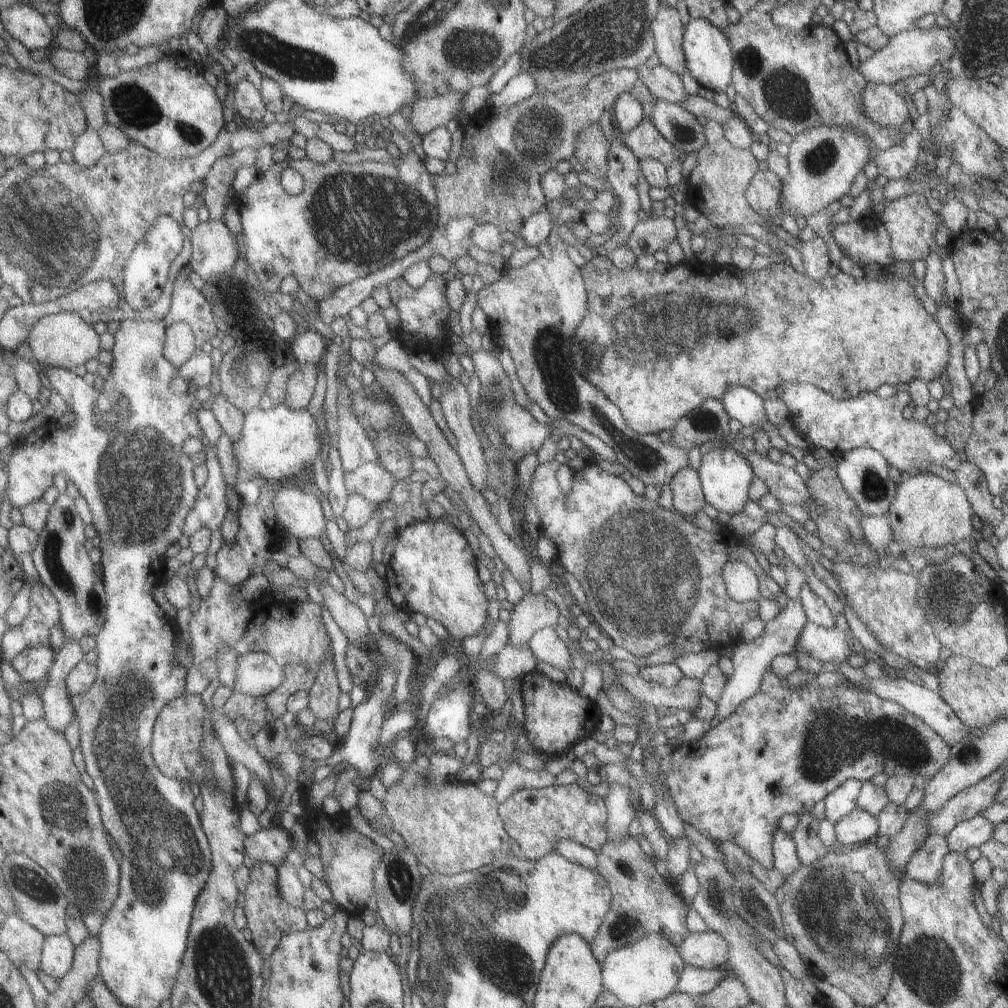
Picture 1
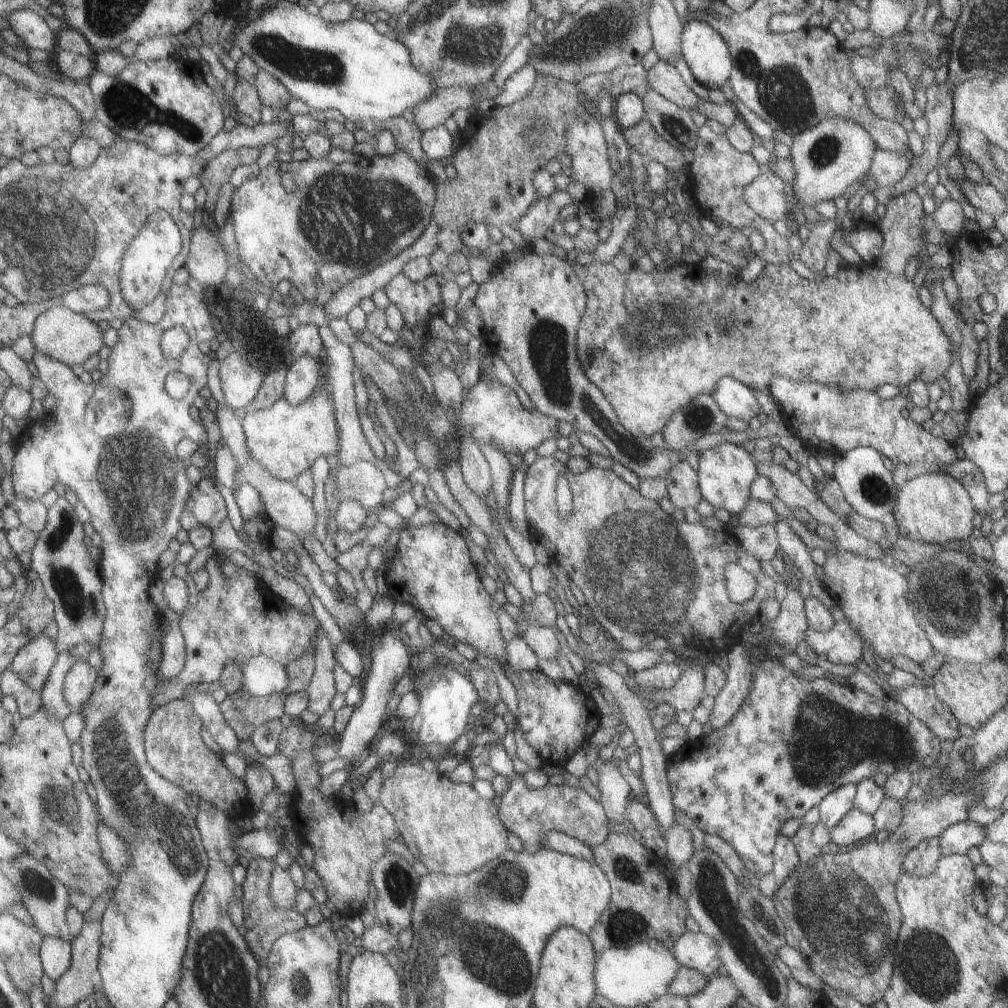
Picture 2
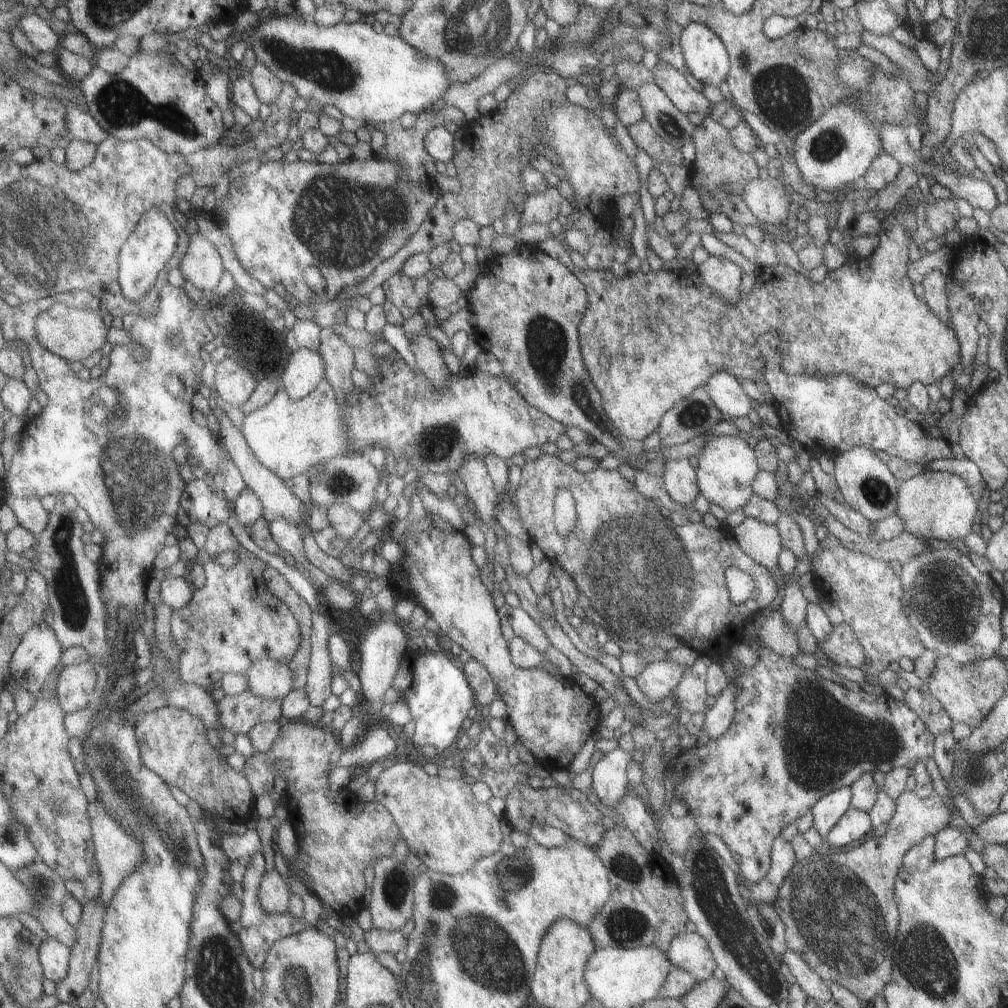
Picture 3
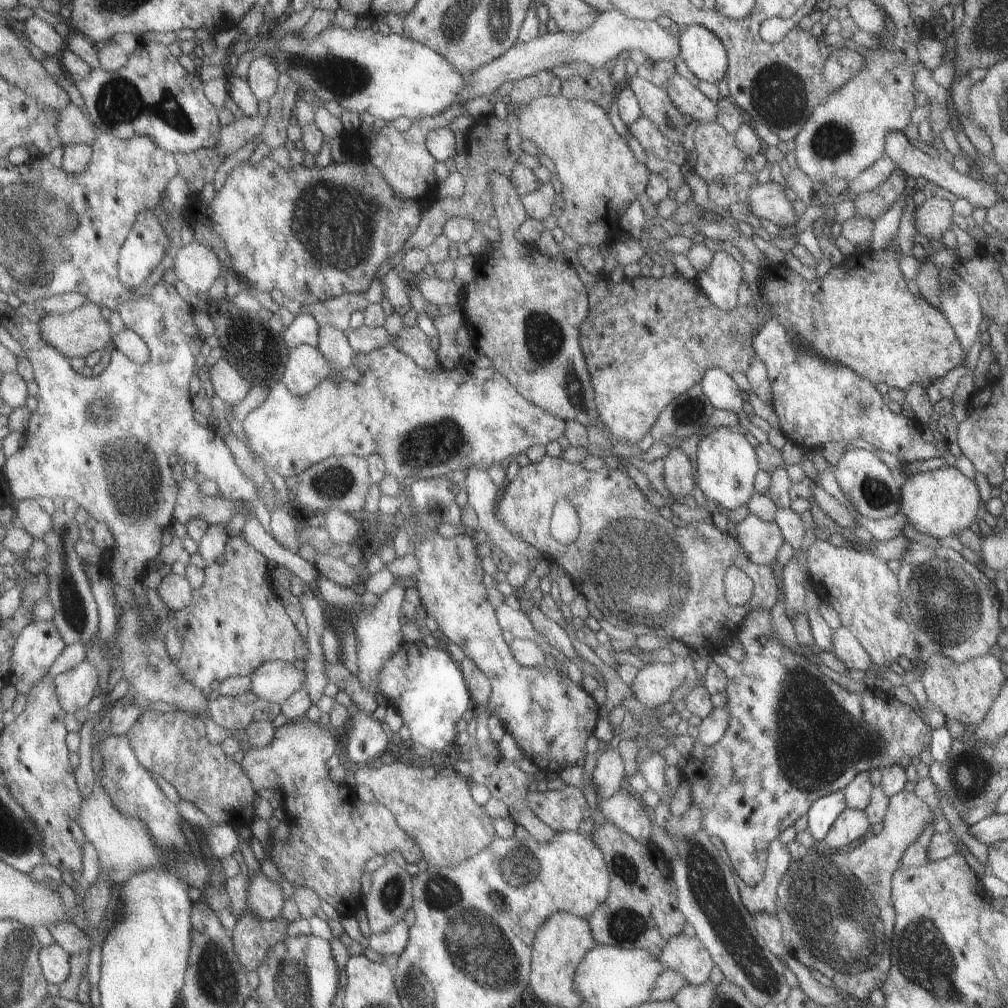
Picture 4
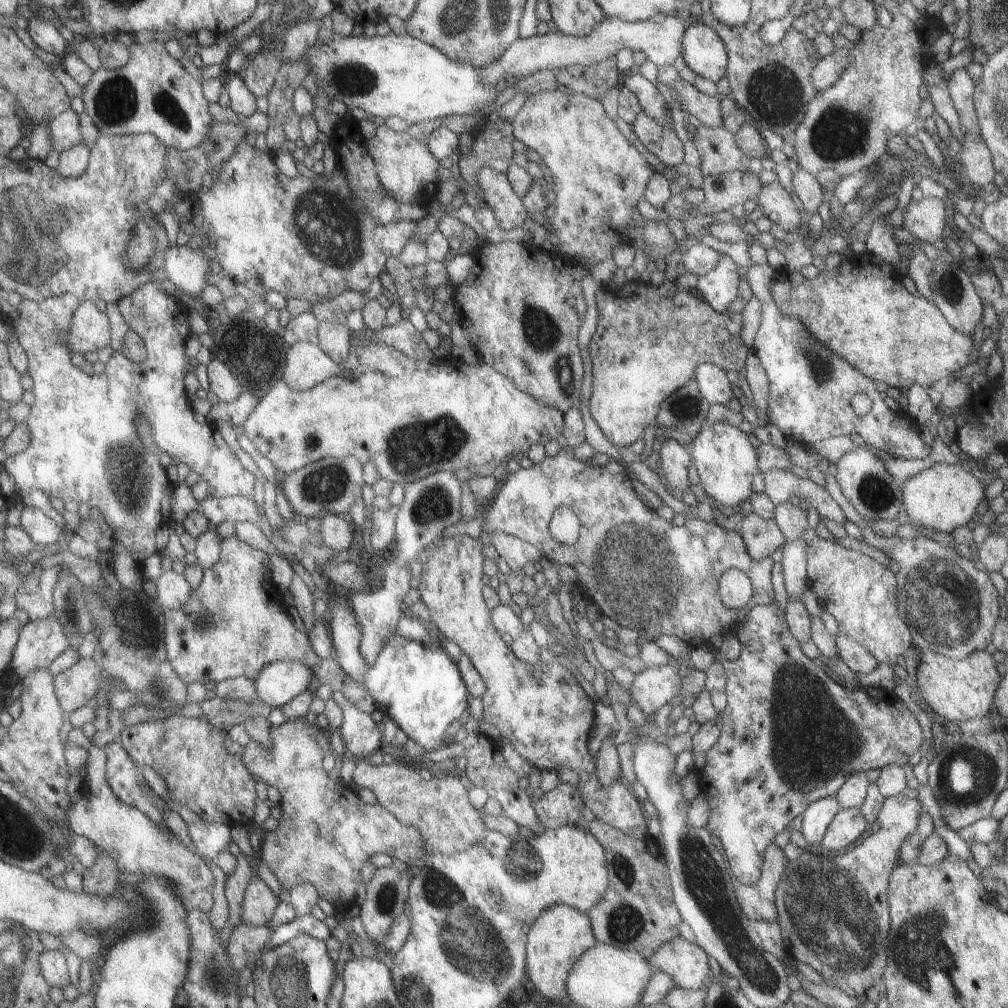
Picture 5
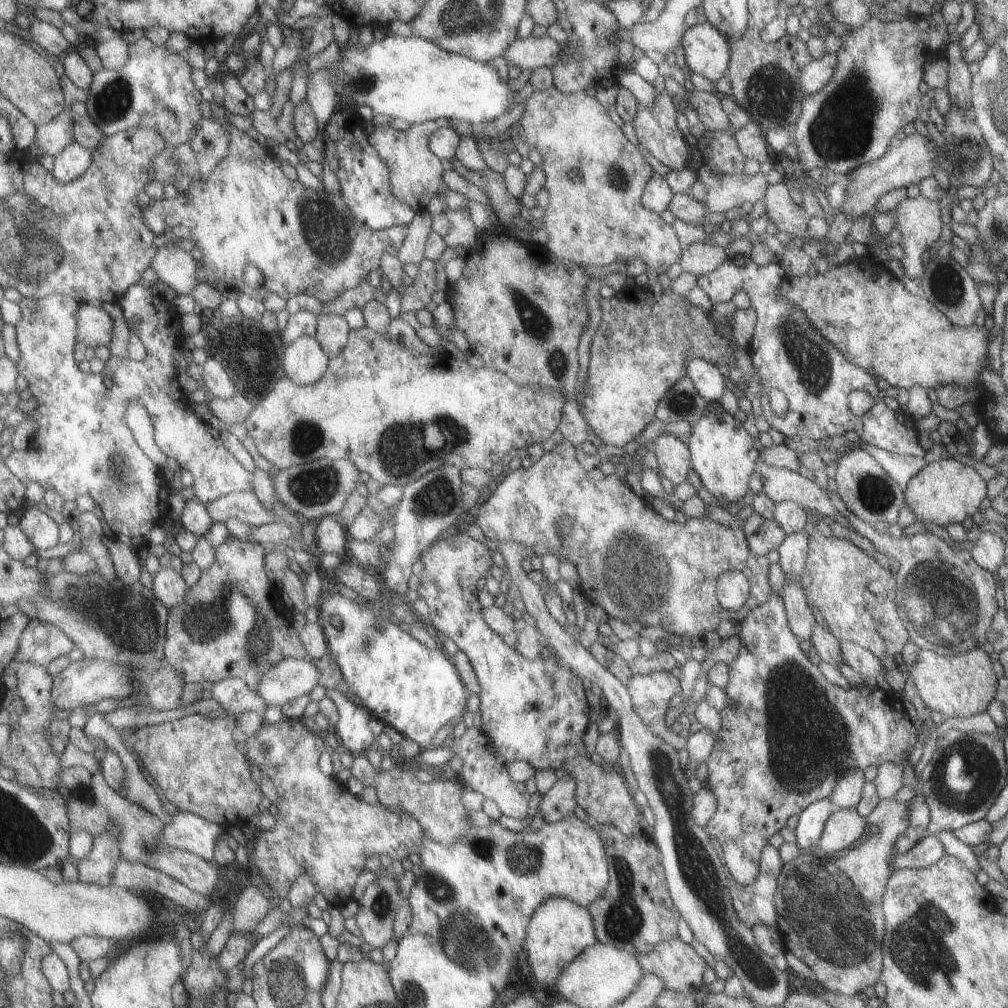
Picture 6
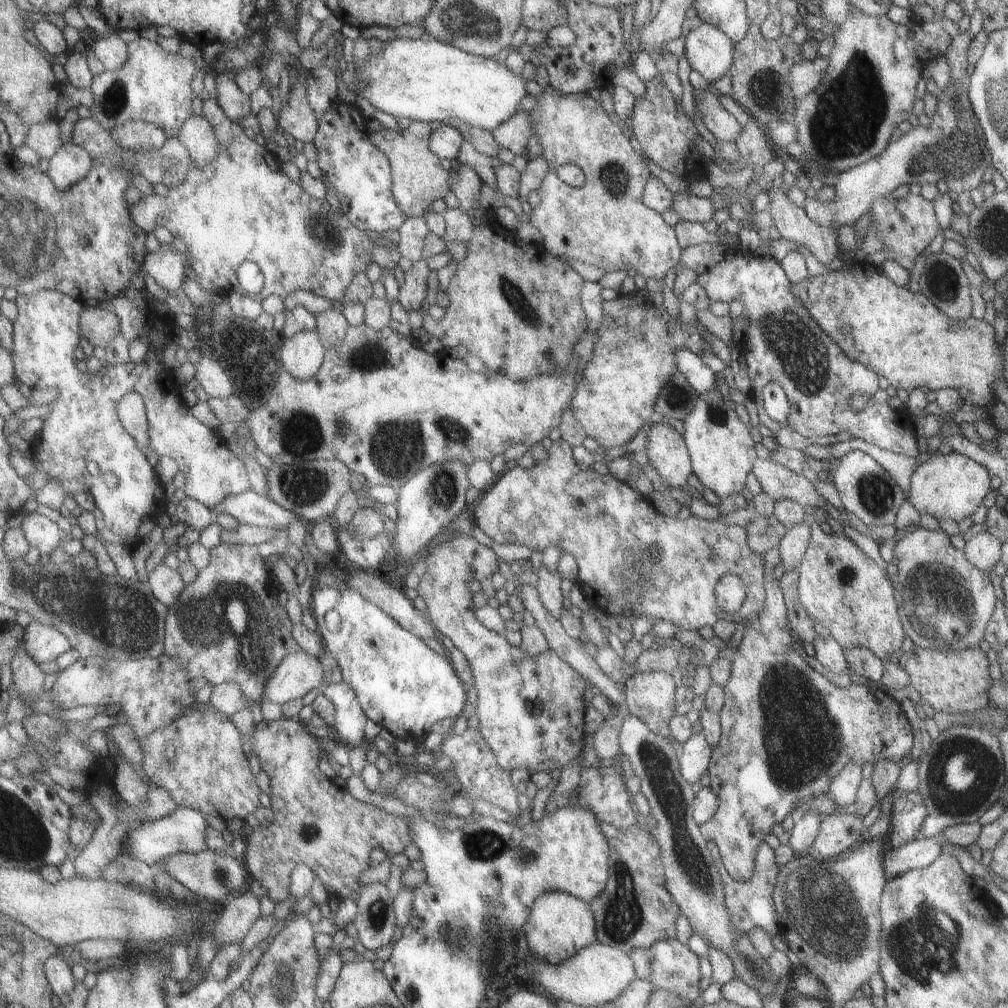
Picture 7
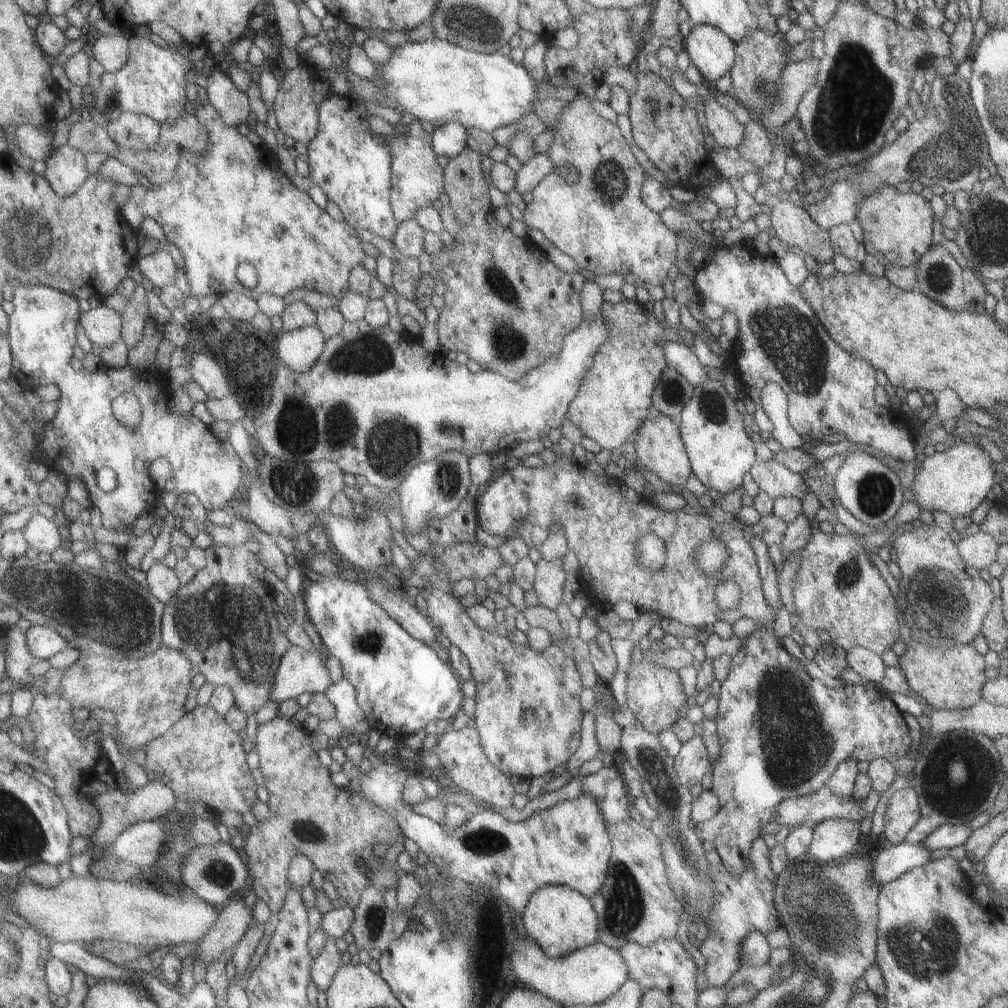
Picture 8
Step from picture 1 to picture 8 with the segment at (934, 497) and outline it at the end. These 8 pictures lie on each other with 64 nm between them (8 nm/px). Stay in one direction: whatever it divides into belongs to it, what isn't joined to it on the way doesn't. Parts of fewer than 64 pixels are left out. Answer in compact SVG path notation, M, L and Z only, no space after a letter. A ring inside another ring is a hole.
M968 436L958 446L949 446L944 452L935 452L925 458L920 470L916 468L912 482L913 500L921 510L940 511L949 514L953 519L959 516L970 516L988 496L994 484L989 455Z

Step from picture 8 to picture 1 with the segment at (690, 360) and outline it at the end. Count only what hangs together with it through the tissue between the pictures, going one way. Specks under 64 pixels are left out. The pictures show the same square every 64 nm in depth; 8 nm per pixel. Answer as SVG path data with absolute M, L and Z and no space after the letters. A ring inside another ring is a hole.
M731 385L720 401L729 417L741 422L743 427L756 424L761 428L767 428L769 425L764 411L764 399L749 388Z

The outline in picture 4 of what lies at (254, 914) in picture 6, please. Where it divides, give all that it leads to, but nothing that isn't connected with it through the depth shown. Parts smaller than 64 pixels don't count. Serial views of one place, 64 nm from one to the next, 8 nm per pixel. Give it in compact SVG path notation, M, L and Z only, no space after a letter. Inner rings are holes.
M260 874L252 880L249 890L248 909L252 909L261 919L281 916L287 899L280 882Z

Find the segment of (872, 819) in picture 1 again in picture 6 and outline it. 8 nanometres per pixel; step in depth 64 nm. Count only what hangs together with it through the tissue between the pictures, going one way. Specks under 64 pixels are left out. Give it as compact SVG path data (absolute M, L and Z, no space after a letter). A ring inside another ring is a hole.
M839 809L835 814L828 816L824 831L816 842L814 850L824 856L846 850L852 844L856 844L864 834L866 826L866 820L856 814L856 810Z

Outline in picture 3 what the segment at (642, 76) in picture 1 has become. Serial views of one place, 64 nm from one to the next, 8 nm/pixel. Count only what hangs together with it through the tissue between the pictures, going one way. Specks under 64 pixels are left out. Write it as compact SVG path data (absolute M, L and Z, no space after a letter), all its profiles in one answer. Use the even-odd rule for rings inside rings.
M663 56L652 72L656 86L659 86L682 112L686 114L698 112L698 114L708 116L711 102L704 94L690 87L686 77L676 71Z

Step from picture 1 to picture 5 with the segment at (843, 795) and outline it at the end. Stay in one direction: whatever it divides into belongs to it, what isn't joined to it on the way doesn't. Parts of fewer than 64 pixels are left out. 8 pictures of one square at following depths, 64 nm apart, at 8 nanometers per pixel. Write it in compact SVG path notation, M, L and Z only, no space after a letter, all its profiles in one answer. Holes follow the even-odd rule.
M834 795L815 800L802 813L802 834L810 845L821 842L833 816L840 812L841 806Z

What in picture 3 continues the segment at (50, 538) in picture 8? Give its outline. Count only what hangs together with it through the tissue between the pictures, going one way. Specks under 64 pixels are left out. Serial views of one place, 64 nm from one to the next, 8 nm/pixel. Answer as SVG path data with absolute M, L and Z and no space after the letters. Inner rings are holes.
M10 494L6 502L14 510L20 525L31 530L36 536L40 536L46 530L51 519L51 511L44 508L42 499L17 497Z

